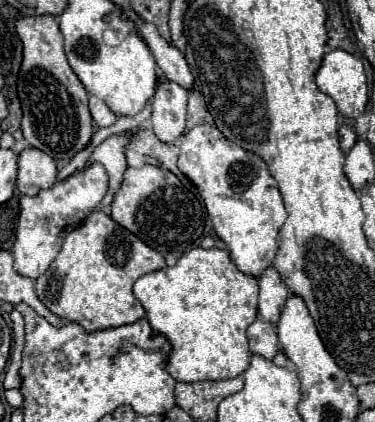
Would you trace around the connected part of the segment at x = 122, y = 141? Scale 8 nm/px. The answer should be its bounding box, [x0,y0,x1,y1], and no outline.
[88,130,134,210]

